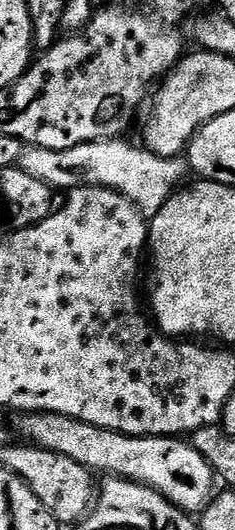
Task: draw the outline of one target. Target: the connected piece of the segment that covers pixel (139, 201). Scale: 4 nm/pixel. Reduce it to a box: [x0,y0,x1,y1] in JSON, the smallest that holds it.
[19,138,191,213]

